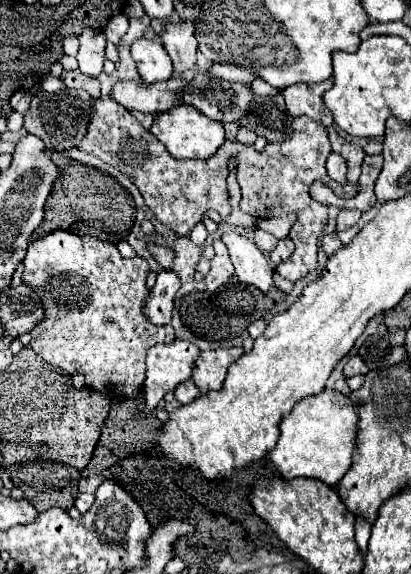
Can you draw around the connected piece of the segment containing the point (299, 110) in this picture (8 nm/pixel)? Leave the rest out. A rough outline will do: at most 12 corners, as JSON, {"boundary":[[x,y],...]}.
{"boundary":[[333,80],[293,84],[283,90],[293,116],[333,124],[323,94]]}

